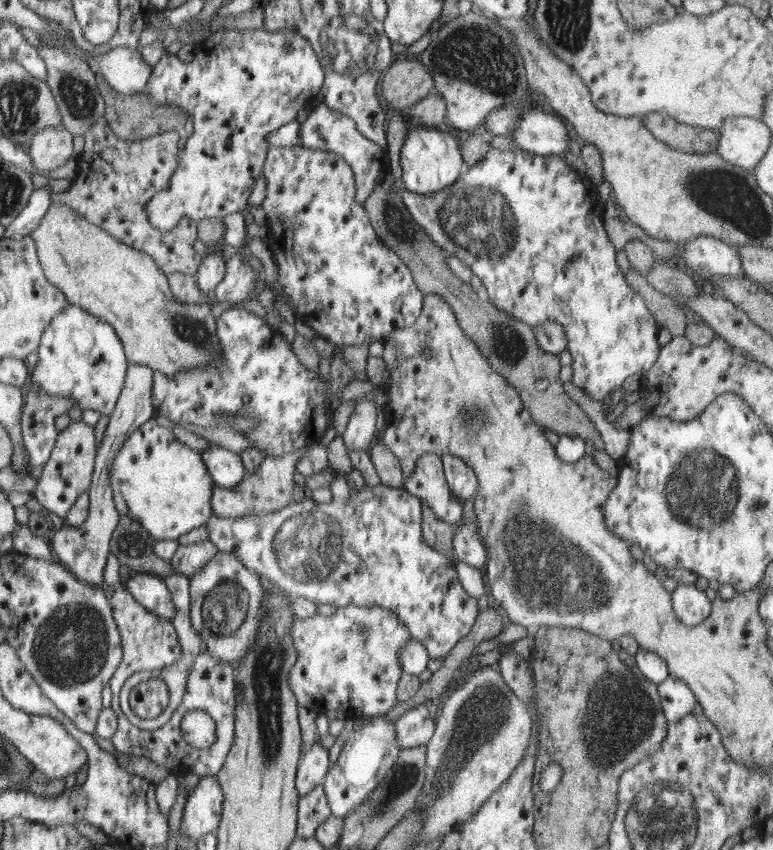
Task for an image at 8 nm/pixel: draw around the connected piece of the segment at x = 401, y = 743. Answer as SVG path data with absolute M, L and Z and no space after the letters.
M429 703L418 705L408 709L408 712L396 720L394 731L396 731L396 743L400 751L426 746L430 742L435 732L432 706Z

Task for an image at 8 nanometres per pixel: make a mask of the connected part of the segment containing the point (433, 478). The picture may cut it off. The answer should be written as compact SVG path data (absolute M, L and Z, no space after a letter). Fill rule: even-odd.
M434 453L422 455L415 471L403 481L403 486L408 492L425 500L438 518L455 529L462 523L462 518L466 518L466 502L452 502L451 488L448 488L445 472L442 472L442 461L441 456Z

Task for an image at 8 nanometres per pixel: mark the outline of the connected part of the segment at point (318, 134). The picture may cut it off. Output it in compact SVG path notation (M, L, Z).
M316 102L309 108L308 115L301 120L300 134L302 137L300 146L311 149L326 149L338 153L351 165L355 171L356 188L358 189L356 196L361 205L370 198L375 184L378 183L380 172L383 169L389 169L388 146L381 148L374 140L370 140L359 131L358 126L351 117L338 113L335 109L328 108L328 105L324 102Z

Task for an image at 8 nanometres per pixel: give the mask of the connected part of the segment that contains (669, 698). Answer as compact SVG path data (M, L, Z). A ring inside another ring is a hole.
M668 676L657 685L667 724L678 722L692 713L696 698L691 688L676 677Z

